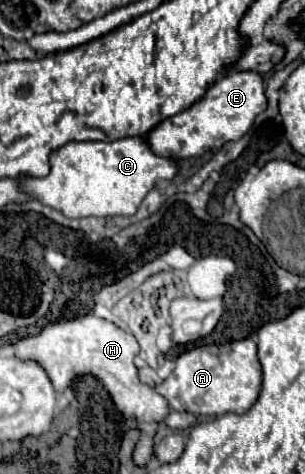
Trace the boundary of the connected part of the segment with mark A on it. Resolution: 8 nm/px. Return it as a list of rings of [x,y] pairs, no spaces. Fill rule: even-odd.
[[[247,337],[223,345],[205,345],[185,351],[179,355],[173,373],[155,389],[167,399],[173,411],[187,411],[193,415],[245,413],[259,397],[261,379],[257,343]]]

